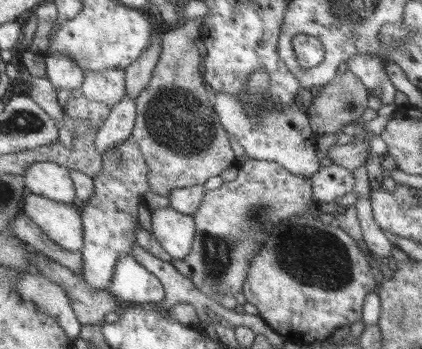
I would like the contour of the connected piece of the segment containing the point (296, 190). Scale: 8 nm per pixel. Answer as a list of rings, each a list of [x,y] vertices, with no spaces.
[[[249,158],[238,166],[235,180],[223,183],[218,189],[205,192],[198,212],[193,214],[197,224],[193,250],[185,259],[172,259],[172,263],[179,273],[191,280],[199,291],[213,301],[217,302],[213,296],[216,292],[236,296],[245,287],[254,256],[258,254],[262,243],[270,238],[274,228],[281,226],[292,216],[309,215],[314,203],[313,182],[310,179],[297,176],[276,162]]]

